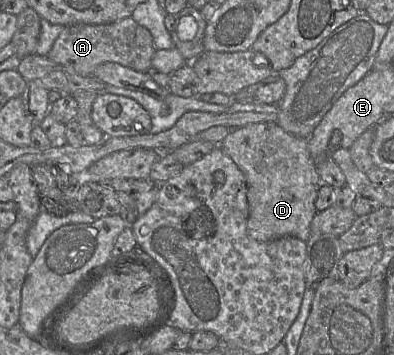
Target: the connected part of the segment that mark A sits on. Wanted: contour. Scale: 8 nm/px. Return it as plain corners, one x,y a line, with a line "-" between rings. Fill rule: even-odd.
128,17
112,23
65,26
47,57
82,76
92,76
98,65
108,62
139,72
152,71
152,58
155,52
150,31

